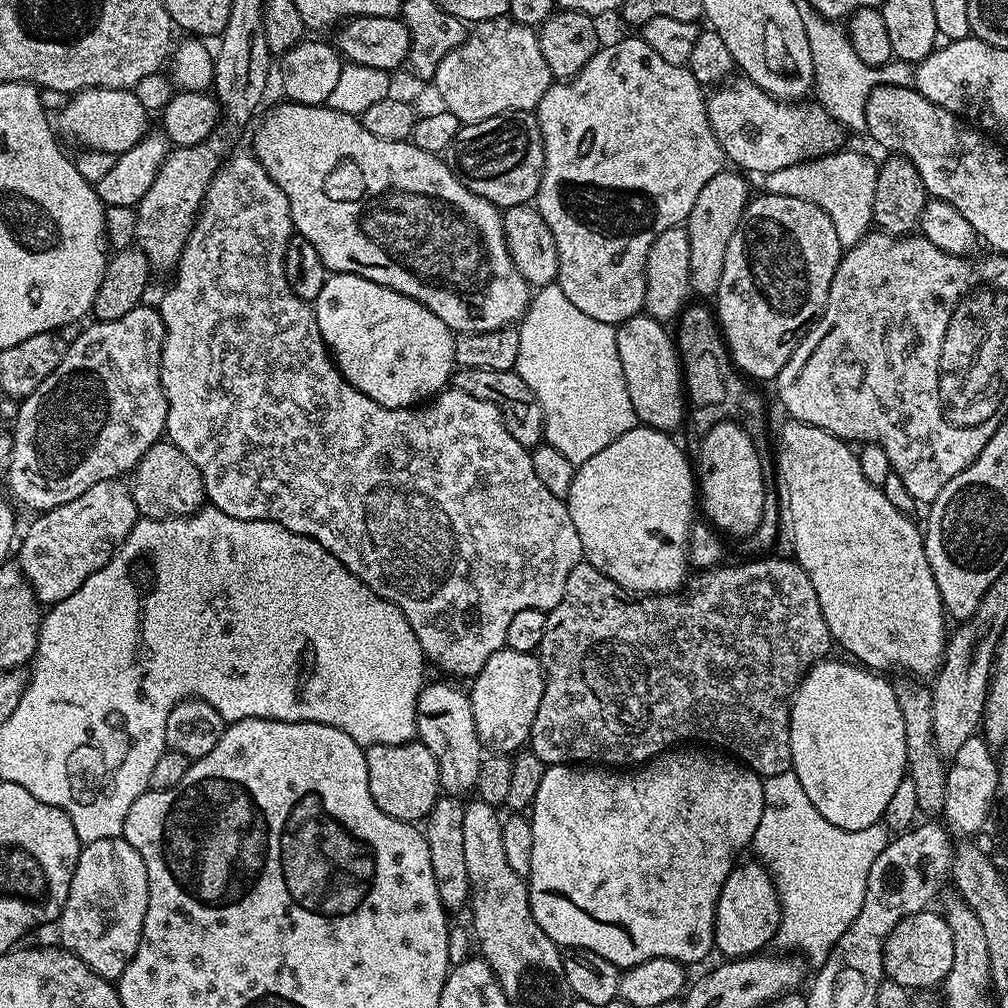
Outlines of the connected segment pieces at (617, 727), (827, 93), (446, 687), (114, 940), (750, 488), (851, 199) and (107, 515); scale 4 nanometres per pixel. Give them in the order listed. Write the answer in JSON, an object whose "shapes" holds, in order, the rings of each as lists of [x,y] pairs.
{"shapes":[[[[776,555],[748,558],[752,560],[746,561],[745,564],[725,563],[723,566],[697,571],[696,577],[691,577],[692,585],[691,580],[687,585],[688,596],[644,594],[639,598],[629,598],[624,589],[619,588],[610,578],[606,578],[606,574],[599,572],[593,564],[581,562],[574,566],[574,570],[570,570],[570,578],[566,578],[566,590],[562,590],[562,602],[558,602],[558,606],[554,606],[548,613],[546,630],[542,634],[542,642],[538,649],[540,665],[544,667],[544,689],[542,702],[538,702],[538,714],[534,714],[530,737],[531,755],[537,756],[546,766],[575,765],[577,762],[591,762],[596,766],[644,766],[648,761],[685,742],[699,742],[704,746],[727,750],[737,761],[743,762],[761,778],[789,771],[792,766],[788,725],[790,701],[796,685],[804,679],[804,673],[831,653],[828,651],[834,648],[834,641],[830,634],[830,626],[826,626],[826,618],[822,618],[822,606],[818,606],[814,582],[810,582],[806,570],[802,570],[802,566],[796,563],[795,559],[783,560]]],[[[807,4],[799,14],[806,27],[811,61],[814,63],[813,89],[821,107],[824,107],[847,131],[863,133],[866,130],[866,98],[879,84],[911,87],[915,83],[915,65],[909,60],[893,59],[881,68],[862,62],[854,51],[845,29],[835,21],[828,21]]],[[[425,683],[416,703],[416,734],[419,743],[424,744],[426,750],[434,754],[434,762],[438,762],[441,789],[449,796],[467,797],[476,787],[478,770],[486,755],[474,730],[474,710],[468,692],[452,684]]],[[[123,835],[98,838],[98,842],[90,842],[80,849],[78,866],[74,866],[74,878],[70,878],[70,894],[66,894],[66,902],[58,921],[59,943],[78,958],[82,958],[82,962],[86,962],[86,966],[90,966],[94,974],[113,982],[119,981],[130,958],[134,958],[138,950],[147,905],[148,879],[142,854],[138,854],[138,850],[134,850],[134,846],[130,846]]],[[[724,420],[708,432],[703,433],[700,439],[700,461],[695,461],[694,468],[698,473],[698,504],[706,515],[707,523],[721,533],[729,532],[732,536],[747,538],[754,530],[758,530],[758,522],[762,518],[762,498],[764,497],[764,481],[762,474],[762,457],[758,450],[754,450],[754,442],[750,442],[750,434],[742,430],[734,422]]],[[[845,150],[770,171],[763,175],[762,180],[763,191],[767,195],[802,198],[814,202],[831,219],[841,247],[849,248],[867,235],[871,227],[879,165],[860,152]]],[[[117,478],[94,482],[94,486],[78,494],[78,498],[62,502],[62,506],[49,512],[41,512],[35,519],[25,532],[23,529],[18,544],[18,566],[34,590],[37,601],[51,606],[74,594],[90,574],[97,572],[111,558],[136,525],[138,513],[129,485]]]]}

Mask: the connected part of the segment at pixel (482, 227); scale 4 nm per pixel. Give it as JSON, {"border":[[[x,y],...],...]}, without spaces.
{"border":[[[281,102],[277,108],[272,108],[264,116],[264,124],[256,128],[252,136],[250,151],[256,161],[278,182],[278,190],[286,194],[286,202],[290,202],[290,218],[295,235],[306,238],[314,250],[318,250],[318,258],[322,258],[325,268],[329,273],[345,272],[346,274],[358,274],[370,282],[378,282],[382,286],[392,288],[398,294],[406,294],[422,306],[426,306],[453,333],[465,332],[489,332],[515,325],[528,311],[530,299],[530,286],[522,278],[522,274],[516,272],[514,262],[510,258],[510,250],[504,241],[504,217],[501,209],[496,205],[486,202],[486,198],[478,198],[456,177],[455,171],[437,153],[418,150],[408,140],[383,140],[374,138],[370,130],[366,130],[363,119],[346,114],[342,110],[334,110],[327,106],[316,107],[314,105],[300,105],[291,102]]]}

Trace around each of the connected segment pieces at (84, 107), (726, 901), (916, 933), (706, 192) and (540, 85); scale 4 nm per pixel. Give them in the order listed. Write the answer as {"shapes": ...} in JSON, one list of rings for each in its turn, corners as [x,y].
{"shapes":[[[[88,88],[75,93],[59,113],[58,126],[88,148],[120,155],[136,145],[148,129],[148,110],[142,106],[133,89]]],[[[751,863],[745,868],[733,867],[722,886],[722,894],[718,898],[716,925],[714,926],[714,934],[716,935],[714,948],[717,953],[720,951],[721,957],[724,958],[743,958],[763,953],[767,949],[764,947],[775,941],[776,931],[780,925],[780,895],[777,894],[776,887],[772,884],[772,877],[769,876],[768,869],[763,864]]],[[[932,911],[915,912],[902,918],[884,939],[884,975],[887,979],[898,982],[898,986],[915,990],[915,988],[932,988],[935,984],[936,987],[943,985],[954,966],[954,937],[950,934],[950,926],[939,911],[937,913]]],[[[725,170],[714,174],[714,178],[710,178],[706,186],[702,186],[694,202],[694,210],[690,210],[688,215],[686,227],[690,238],[690,289],[695,295],[696,292],[700,295],[697,297],[715,297],[718,282],[722,282],[726,246],[730,246],[730,238],[734,238],[734,230],[738,230],[738,222],[750,199],[748,184],[743,178],[745,179],[736,170]]],[[[507,15],[493,20],[482,20],[471,25],[464,41],[442,62],[438,62],[438,70],[434,77],[436,92],[440,95],[443,107],[459,118],[461,125],[477,124],[491,116],[502,116],[510,112],[527,112],[535,109],[536,104],[546,94],[546,90],[554,82],[550,66],[546,66],[546,58],[542,58],[540,37],[535,27],[520,24]]]]}

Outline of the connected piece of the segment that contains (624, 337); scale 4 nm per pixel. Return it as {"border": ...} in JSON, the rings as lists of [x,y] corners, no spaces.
{"border":[[[641,314],[623,320],[615,325],[618,342],[618,362],[622,362],[622,374],[626,378],[626,390],[630,390],[630,402],[636,411],[636,419],[645,428],[656,428],[659,432],[675,433],[675,428],[686,420],[686,393],[684,377],[680,366],[680,353],[676,351],[676,342],[671,331],[668,332],[661,321]]]}

